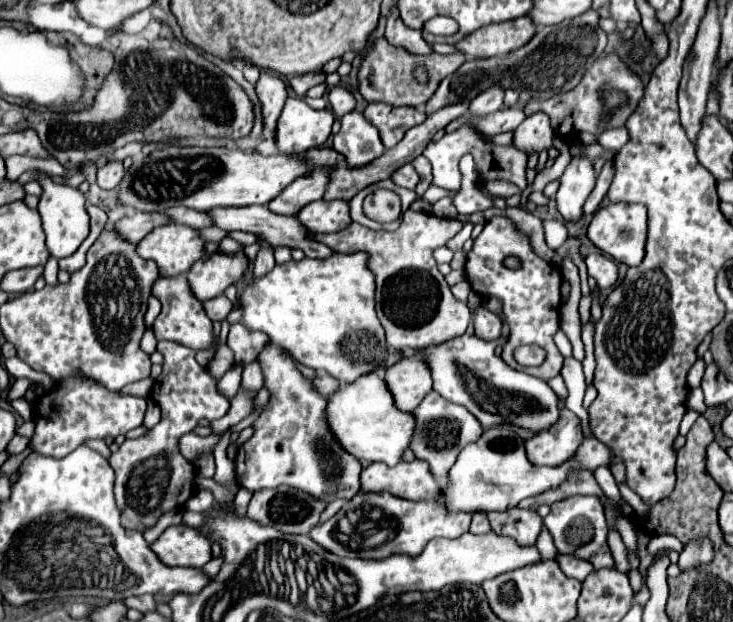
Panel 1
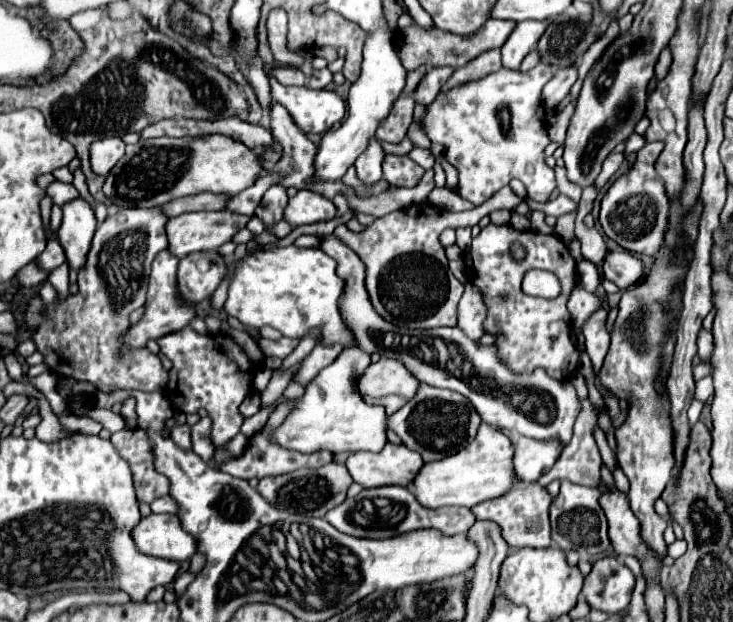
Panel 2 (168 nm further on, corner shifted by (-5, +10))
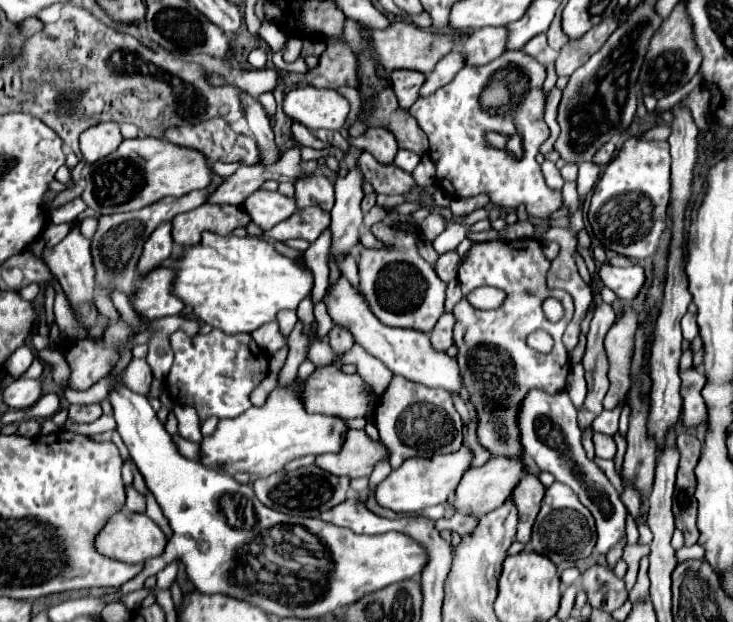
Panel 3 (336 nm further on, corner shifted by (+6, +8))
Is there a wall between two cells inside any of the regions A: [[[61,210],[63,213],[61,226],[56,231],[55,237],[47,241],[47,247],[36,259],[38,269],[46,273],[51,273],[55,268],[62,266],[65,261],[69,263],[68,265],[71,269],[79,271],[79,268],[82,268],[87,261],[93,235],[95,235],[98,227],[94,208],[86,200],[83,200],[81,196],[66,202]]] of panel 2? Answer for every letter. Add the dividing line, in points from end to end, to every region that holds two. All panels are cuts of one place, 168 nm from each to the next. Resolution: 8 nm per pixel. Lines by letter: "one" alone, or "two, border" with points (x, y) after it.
A: two, border (55, 235), (62, 247), (66, 260)

